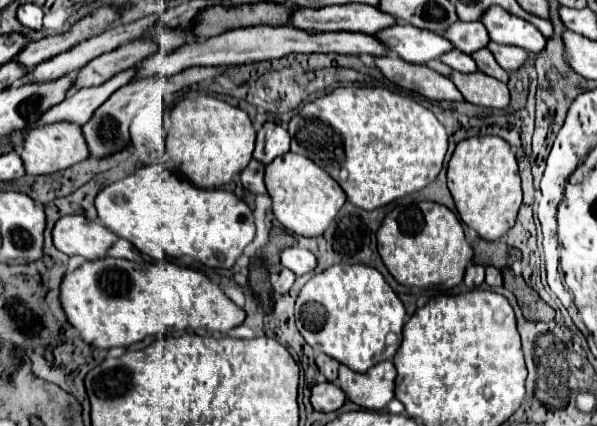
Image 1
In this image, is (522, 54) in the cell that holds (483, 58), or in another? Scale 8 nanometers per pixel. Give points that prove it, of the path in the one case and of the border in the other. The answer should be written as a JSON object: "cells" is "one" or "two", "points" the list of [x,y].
{"cells":"two","points":[[488,47],[488,49],[491,50],[491,52],[494,54],[494,57],[497,59],[497,62],[509,73]]}

